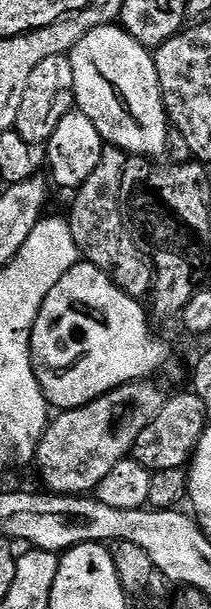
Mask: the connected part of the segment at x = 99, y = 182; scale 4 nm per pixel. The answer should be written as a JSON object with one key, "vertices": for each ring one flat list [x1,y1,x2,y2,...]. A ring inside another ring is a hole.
{"vertices":[[106,147,99,158,99,166,91,170,91,178,87,178,76,189,73,205,69,208,67,219,71,238,75,238,75,246,81,251,88,263,99,266,115,286,124,292,144,301,153,290,154,267,146,260,145,255,131,242,131,234,123,226,121,217,121,187,123,186,123,170,126,153,115,147]]}

